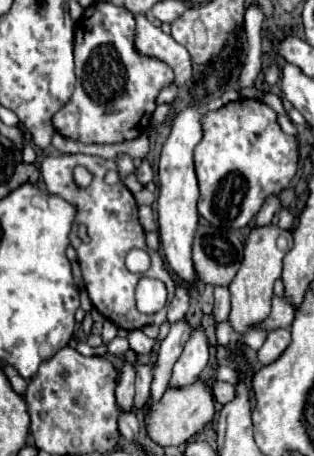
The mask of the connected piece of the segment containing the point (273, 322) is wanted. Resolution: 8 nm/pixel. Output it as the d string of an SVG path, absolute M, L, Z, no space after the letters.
M273 297L273 309L271 315L259 325L267 331L279 329L279 327L289 327L295 319L295 309L283 301L283 297Z

